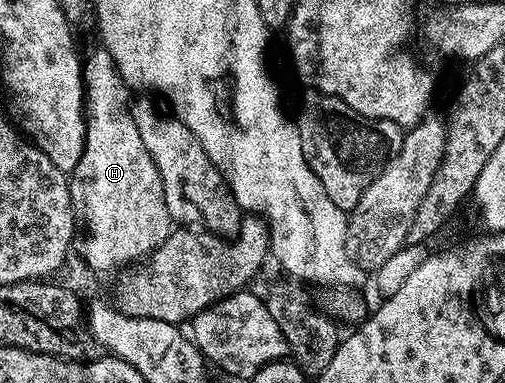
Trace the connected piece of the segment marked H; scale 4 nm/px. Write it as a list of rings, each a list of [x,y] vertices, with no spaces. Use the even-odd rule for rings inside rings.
[[[97,47],[92,54],[82,61],[84,86],[84,154],[78,159],[78,167],[68,177],[68,190],[72,200],[73,214],[78,218],[82,229],[88,234],[79,238],[79,256],[93,274],[112,273],[127,270],[145,258],[161,245],[174,228],[170,211],[166,207],[166,195],[162,187],[162,179],[158,175],[158,167],[154,159],[150,159],[150,151],[142,144],[138,136],[138,127],[134,127],[134,119],[130,108],[130,86],[118,71],[110,51]]]

